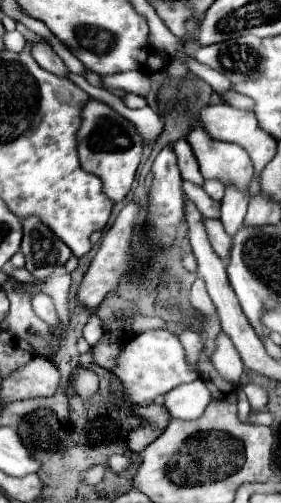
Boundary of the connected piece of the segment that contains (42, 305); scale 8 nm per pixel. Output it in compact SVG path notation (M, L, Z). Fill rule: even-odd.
M36 293L36 297L34 297L34 311L36 311L36 315L38 315L42 321L50 323L52 327L56 327L56 325L60 323L58 313L56 313L56 309L54 309L54 303L52 303L52 299L50 299L48 295Z

